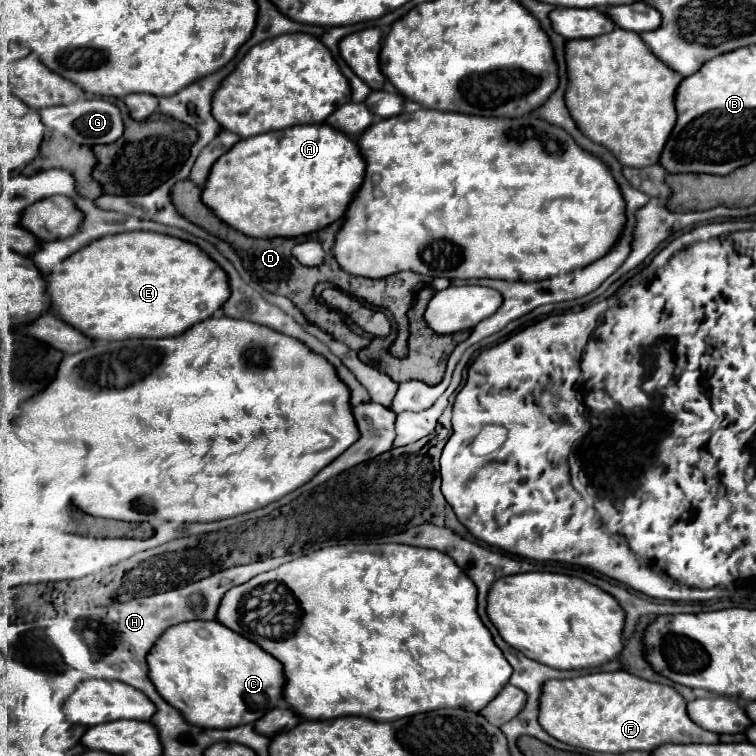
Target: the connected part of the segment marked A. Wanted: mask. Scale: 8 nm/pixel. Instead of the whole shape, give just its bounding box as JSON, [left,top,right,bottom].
[203,124,365,238]

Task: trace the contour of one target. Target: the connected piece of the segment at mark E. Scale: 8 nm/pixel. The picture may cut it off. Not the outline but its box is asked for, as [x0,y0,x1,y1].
[47,232,231,340]

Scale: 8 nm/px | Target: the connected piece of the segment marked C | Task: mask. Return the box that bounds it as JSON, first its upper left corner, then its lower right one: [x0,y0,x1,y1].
[149,620,285,728]

